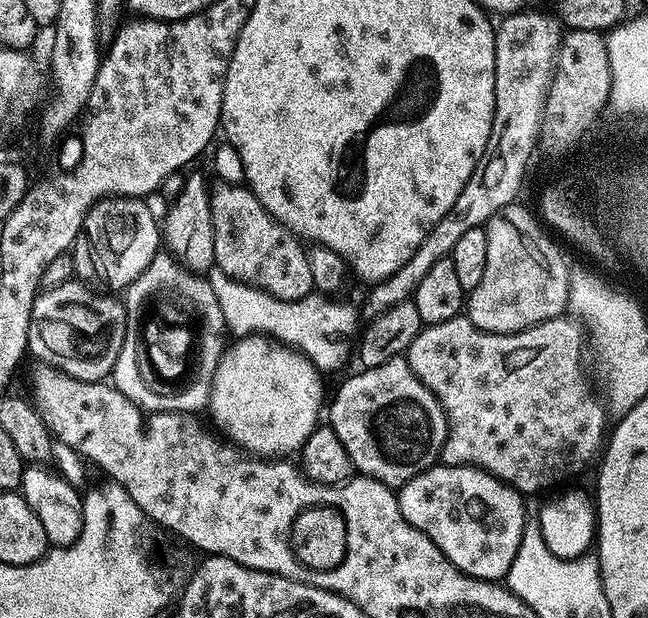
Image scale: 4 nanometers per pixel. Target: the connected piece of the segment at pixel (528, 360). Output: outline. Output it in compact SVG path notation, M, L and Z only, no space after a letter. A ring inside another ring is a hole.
M464 314L450 318L446 322L424 326L417 337L410 342L406 351L406 359L408 365L414 370L414 374L435 394L436 400L444 411L444 417L448 420L448 437L440 452L440 460L446 464L463 464L480 468L483 472L488 472L497 480L515 488L521 494L540 492L543 488L550 487L551 484L560 484L563 480L578 475L592 459L595 461L606 440L604 408L600 405L599 398L588 389L588 380L584 377L584 368L581 364L584 334L580 326L582 326L581 321L568 314L555 316L553 320L535 324L534 327L527 328L525 332L487 332L485 336L480 336L482 329L474 326Z

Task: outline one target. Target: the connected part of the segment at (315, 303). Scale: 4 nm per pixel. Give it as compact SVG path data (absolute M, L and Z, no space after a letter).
M218 267L207 273L206 279L213 287L211 299L216 300L222 308L227 331L233 337L263 334L279 340L301 352L316 365L317 369L332 368L336 358L343 352L344 344L340 341L340 328L348 332L355 322L356 316L348 308L340 304L331 304L331 299L318 294L309 294L303 300L279 300L261 288L252 288L241 284Z

